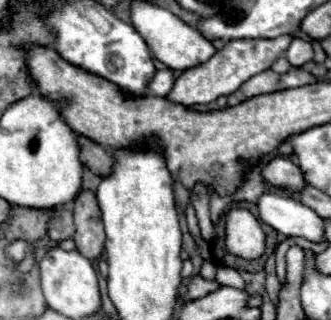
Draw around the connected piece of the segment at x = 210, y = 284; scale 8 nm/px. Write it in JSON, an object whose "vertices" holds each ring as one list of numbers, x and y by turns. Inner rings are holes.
{"vertices":[[193,276,193,280,187,286,187,292,183,296,183,300,195,300,201,296,207,296,209,292,215,292,219,288,217,280,205,280,201,276]]}

